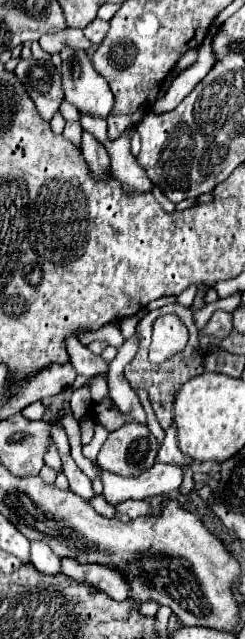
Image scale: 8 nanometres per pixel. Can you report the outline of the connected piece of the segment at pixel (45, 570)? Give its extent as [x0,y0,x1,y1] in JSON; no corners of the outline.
[31,542,61,574]

